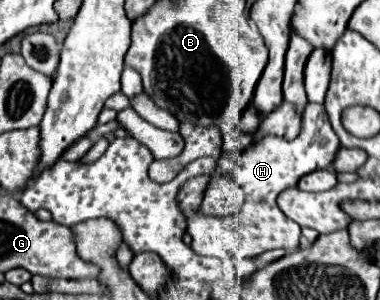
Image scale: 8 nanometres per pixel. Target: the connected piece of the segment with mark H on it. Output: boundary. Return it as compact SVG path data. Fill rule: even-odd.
M308 103L306 115L302 119L300 135L294 141L282 141L278 137L264 137L258 143L252 143L246 151L236 155L222 155L218 159L218 173L236 181L244 191L244 205L238 213L226 217L212 217L198 213L202 205L202 197L210 177L194 177L186 181L178 191L178 205L186 215L186 231L192 235L192 249L198 255L212 255L226 259L254 259L256 255L270 249L286 249L296 251L300 247L300 227L290 221L276 205L276 197L286 187L294 187L298 179L316 169L326 169L332 165L336 151L340 147L340 139L334 135L334 129L328 121L328 113L324 105Z

